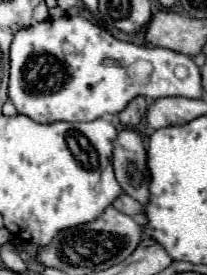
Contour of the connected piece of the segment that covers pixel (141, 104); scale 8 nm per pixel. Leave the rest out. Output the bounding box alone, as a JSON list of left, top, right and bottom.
[119,95,147,127]

